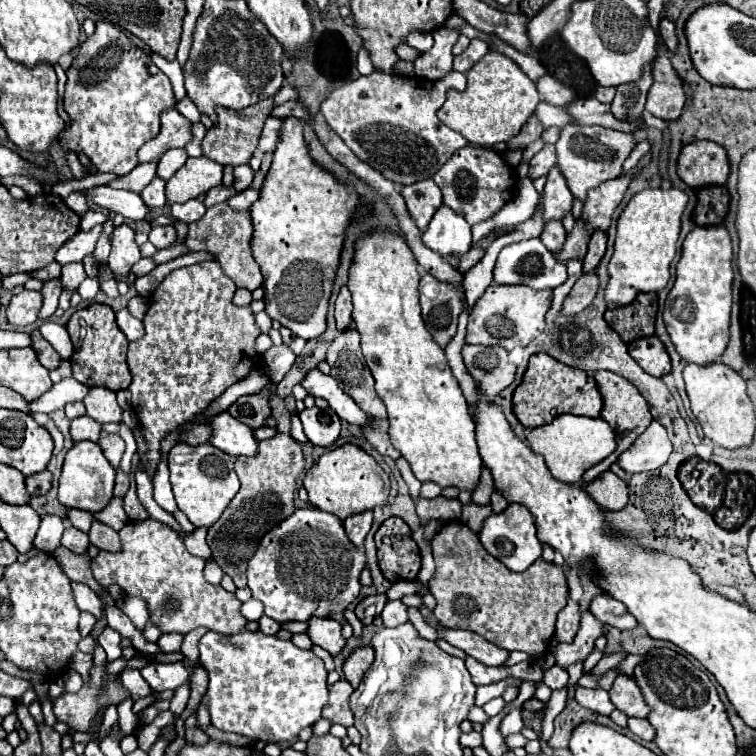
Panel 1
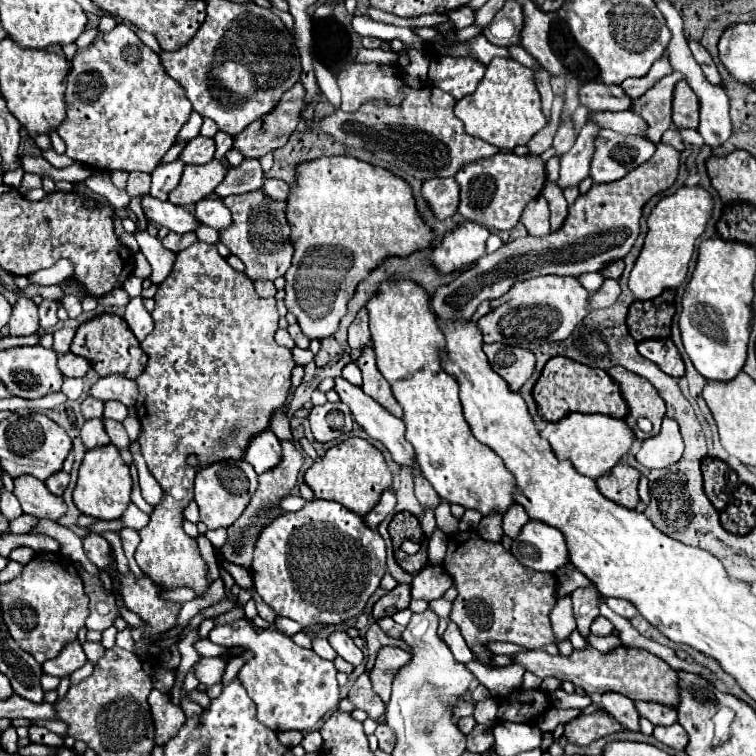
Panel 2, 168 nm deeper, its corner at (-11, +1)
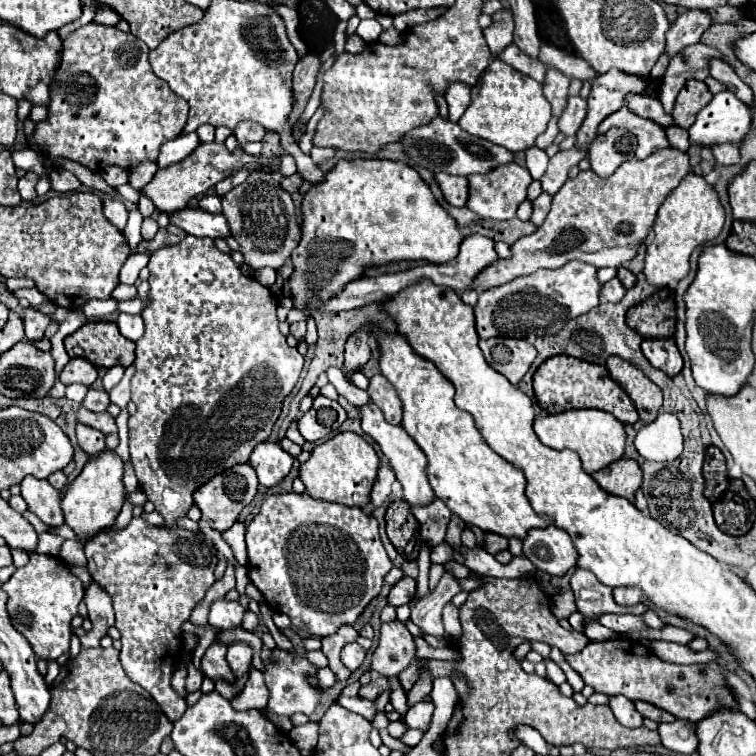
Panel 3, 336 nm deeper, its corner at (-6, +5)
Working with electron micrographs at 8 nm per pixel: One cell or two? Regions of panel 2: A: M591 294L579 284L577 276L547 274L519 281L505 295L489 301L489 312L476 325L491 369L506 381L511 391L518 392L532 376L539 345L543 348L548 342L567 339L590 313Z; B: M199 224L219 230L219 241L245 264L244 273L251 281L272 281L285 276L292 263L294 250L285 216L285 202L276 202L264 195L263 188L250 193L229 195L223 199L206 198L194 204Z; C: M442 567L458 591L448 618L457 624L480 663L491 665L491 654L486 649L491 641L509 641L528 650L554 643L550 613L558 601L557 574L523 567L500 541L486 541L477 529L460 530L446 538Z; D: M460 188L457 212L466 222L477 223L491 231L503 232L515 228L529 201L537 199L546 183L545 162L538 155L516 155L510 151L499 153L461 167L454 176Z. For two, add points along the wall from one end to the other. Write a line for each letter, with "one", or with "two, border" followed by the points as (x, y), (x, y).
A: two, border (484, 344), (498, 341), (527, 348), (534, 353)
B: two, border (222, 199), (230, 213), (231, 220), (226, 227), (219, 230)
C: one
D: one

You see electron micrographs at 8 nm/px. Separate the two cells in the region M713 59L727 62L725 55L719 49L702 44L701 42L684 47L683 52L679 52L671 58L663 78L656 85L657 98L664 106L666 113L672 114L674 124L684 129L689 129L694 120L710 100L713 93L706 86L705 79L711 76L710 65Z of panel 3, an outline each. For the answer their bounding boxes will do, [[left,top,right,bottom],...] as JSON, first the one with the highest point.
[[656,42,727,114],[672,79,713,129]]

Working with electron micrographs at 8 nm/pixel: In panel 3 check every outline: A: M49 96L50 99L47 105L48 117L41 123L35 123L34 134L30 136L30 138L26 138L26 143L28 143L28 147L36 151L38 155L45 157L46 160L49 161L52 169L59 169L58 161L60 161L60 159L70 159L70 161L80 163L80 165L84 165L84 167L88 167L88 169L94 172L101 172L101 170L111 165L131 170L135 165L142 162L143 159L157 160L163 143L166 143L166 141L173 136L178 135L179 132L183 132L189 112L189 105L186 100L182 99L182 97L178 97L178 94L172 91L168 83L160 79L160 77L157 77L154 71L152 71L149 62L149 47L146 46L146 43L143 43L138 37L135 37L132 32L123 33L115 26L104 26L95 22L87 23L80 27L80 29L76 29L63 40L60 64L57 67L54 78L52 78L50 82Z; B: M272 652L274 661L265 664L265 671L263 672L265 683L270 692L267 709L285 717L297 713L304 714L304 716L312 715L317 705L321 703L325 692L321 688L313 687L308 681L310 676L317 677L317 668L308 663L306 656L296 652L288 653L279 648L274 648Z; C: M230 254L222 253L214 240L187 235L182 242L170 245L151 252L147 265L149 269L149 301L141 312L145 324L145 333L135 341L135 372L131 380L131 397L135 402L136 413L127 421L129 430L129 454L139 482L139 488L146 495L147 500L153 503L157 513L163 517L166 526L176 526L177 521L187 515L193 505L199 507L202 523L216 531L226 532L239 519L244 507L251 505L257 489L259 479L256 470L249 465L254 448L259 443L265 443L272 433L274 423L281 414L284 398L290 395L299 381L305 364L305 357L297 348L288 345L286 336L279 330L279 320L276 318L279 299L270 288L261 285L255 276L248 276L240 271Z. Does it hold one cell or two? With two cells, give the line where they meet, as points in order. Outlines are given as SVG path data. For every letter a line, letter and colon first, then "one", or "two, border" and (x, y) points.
A: one
B: one
C: two, border (248, 463), (236, 464), (204, 482), (192, 494), (194, 504)

